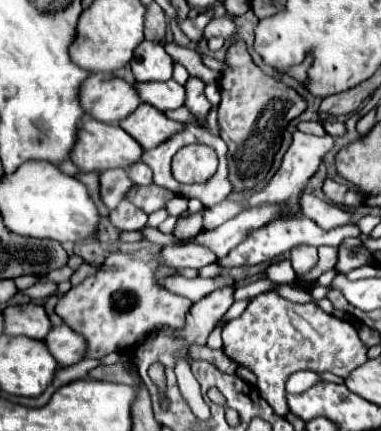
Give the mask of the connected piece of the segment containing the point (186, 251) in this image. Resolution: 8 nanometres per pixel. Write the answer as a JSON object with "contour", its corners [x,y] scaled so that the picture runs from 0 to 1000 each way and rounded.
{"contour":[[[509,566],[430,575],[425,599],[441,599],[441,608],[457,613],[462,622],[509,622],[509,626],[567,608],[551,580],[530,580],[530,571],[509,571]]]}

